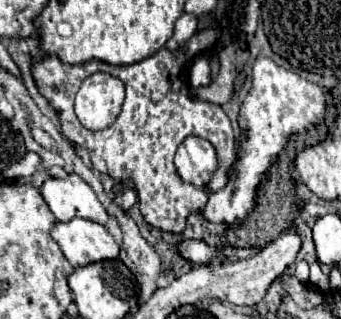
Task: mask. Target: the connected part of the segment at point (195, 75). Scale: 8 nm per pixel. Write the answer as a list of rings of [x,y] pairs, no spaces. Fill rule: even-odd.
[[[203,56],[199,60],[193,62],[191,70],[189,70],[189,80],[191,80],[191,86],[197,88],[197,86],[205,86],[209,84],[209,60]]]

